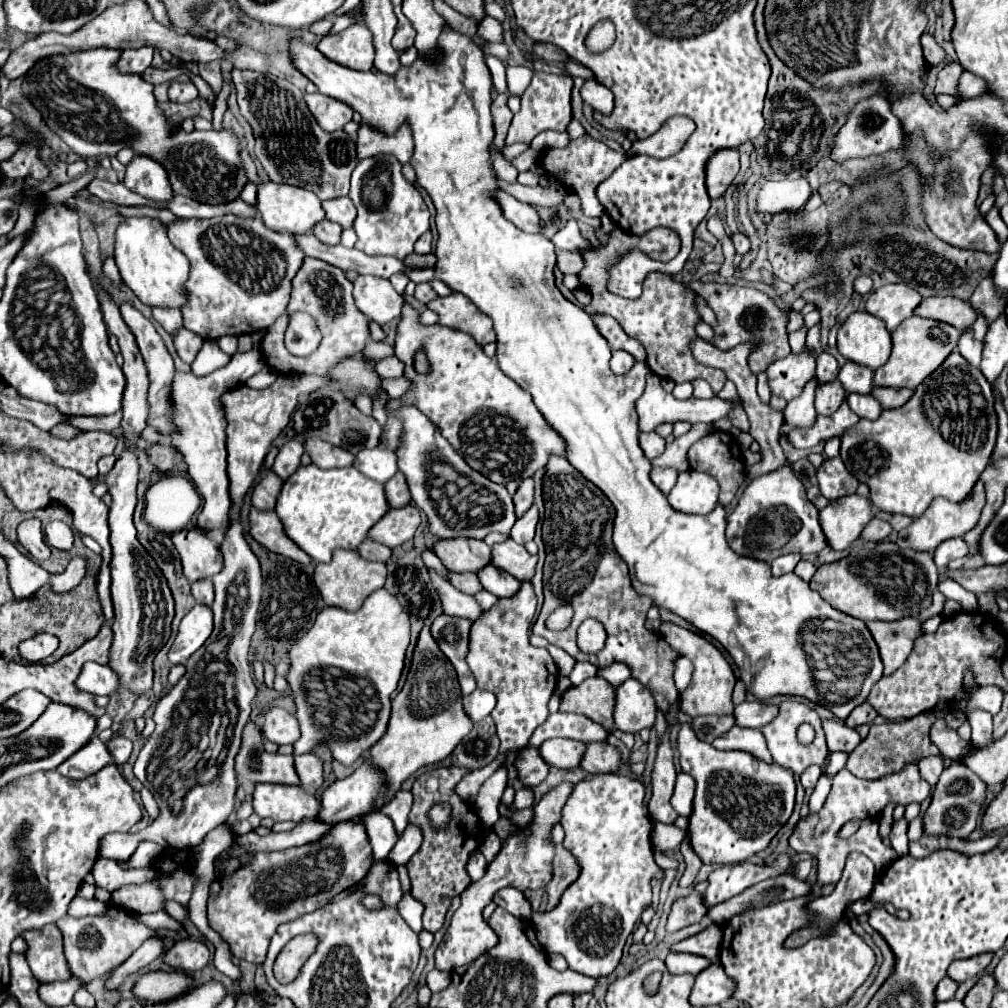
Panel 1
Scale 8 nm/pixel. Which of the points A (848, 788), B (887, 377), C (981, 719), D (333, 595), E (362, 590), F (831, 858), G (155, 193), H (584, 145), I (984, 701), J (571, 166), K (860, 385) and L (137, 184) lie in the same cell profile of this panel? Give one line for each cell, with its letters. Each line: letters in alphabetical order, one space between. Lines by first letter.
A F
B
C
D E
G L
H J
I
K

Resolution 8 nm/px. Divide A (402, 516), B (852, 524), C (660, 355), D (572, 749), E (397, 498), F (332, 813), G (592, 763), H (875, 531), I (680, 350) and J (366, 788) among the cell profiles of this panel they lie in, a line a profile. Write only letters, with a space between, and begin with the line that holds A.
A
B
C I
D
E
F J
G
H

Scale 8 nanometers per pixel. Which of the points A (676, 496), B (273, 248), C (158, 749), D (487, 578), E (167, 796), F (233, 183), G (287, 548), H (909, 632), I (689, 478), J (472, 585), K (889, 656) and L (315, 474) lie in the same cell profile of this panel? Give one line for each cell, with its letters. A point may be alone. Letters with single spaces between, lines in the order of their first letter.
A I
B
C E
D
F
G
H K
J
L

